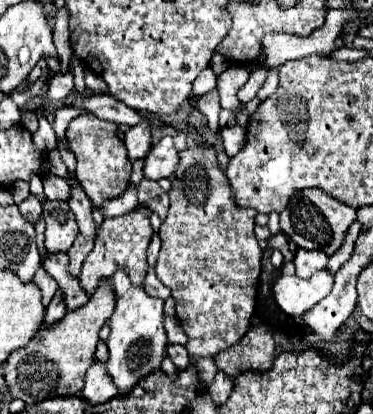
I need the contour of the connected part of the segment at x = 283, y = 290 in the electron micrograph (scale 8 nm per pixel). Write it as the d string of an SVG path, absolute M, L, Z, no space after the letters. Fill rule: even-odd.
M326 268L312 274L308 280L300 276L280 276L274 284L274 300L288 316L302 316L316 306L334 286L334 274Z

